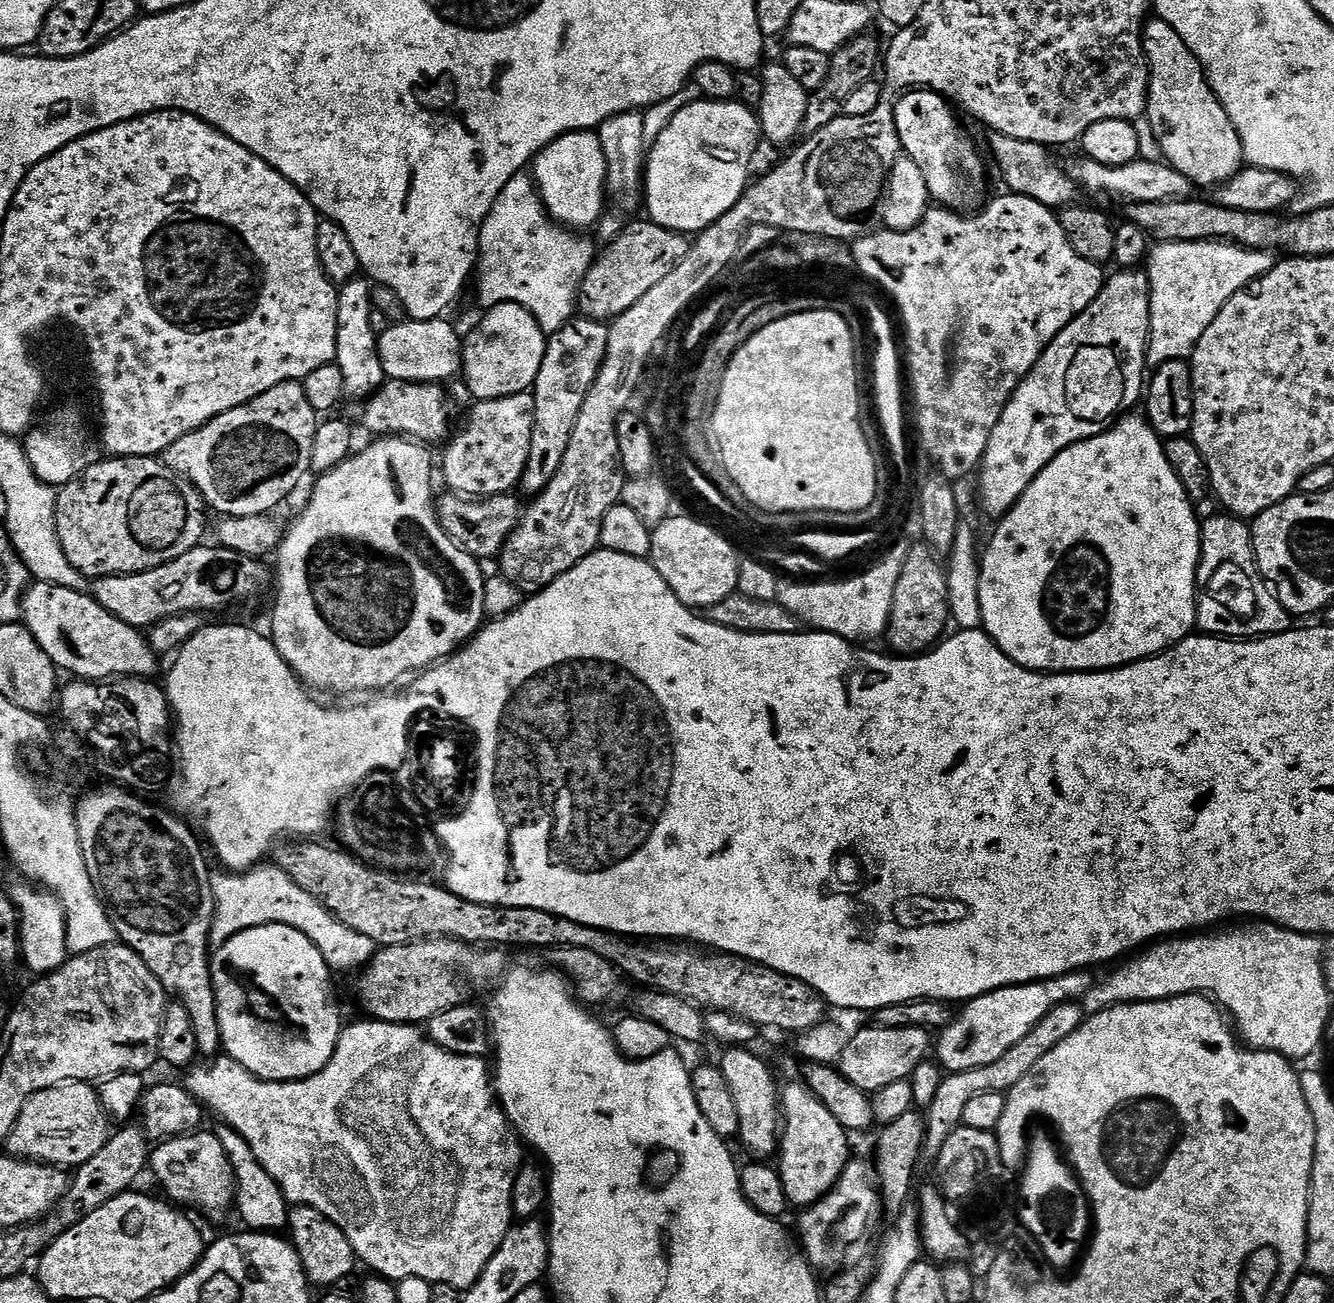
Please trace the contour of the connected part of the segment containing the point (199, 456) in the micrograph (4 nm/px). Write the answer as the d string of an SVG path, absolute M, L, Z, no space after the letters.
M287 380L254 398L248 404L226 414L218 414L198 430L178 438L162 454L162 459L170 470L190 481L200 491L205 505L221 517L226 516L267 516L275 513L276 507L299 486L304 475L309 475L312 467L314 434L318 423L318 413L306 399L303 383Z

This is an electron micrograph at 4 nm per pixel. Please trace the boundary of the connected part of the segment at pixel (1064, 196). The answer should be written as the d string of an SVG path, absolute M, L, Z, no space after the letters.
M988 132L988 144L992 147L992 156L1000 167L1000 176L1009 193L1017 196L1029 196L1042 202L1048 208L1059 210L1077 199L1078 185L1067 171L1064 172L1052 161L1047 147L1034 142L1022 142L1018 138L1006 138L1006 134Z

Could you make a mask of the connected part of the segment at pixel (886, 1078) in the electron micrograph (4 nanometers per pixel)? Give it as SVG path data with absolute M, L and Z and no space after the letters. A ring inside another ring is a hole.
M864 1027L848 1044L838 1061L838 1070L858 1090L875 1094L884 1087L911 1077L913 1070L929 1059L934 1040L927 1028L888 1029ZM929 1036L929 1037L928 1037Z

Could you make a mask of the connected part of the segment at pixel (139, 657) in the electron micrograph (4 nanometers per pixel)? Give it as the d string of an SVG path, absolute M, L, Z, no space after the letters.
M36 582L25 591L20 610L24 627L30 630L30 634L34 634L38 646L50 654L61 673L73 672L73 677L93 682L108 682L113 678L127 676L156 676L158 654L149 646L147 635L141 629L122 622L122 618L114 618L114 614L102 610L102 606L98 606L98 602L87 591Z

